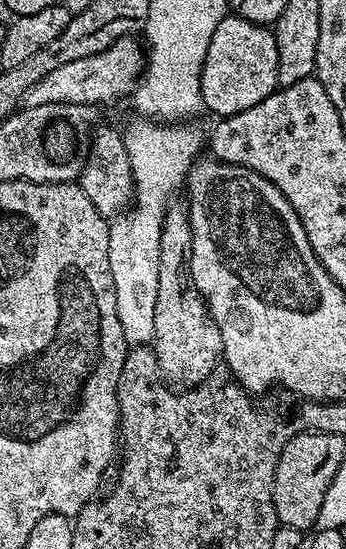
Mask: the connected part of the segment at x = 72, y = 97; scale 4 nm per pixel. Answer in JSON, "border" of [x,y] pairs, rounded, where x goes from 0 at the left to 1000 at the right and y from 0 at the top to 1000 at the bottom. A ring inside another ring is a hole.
{"border":[[[390,66],[353,69],[280,102],[257,102],[246,109],[199,109],[199,117],[176,117],[176,124],[153,124],[142,138],[107,146],[107,153],[72,168],[64,199],[118,197],[118,189],[179,186],[202,193],[275,197],[283,186],[321,186],[353,171],[376,173],[410,137],[416,118],[416,78]]]}

